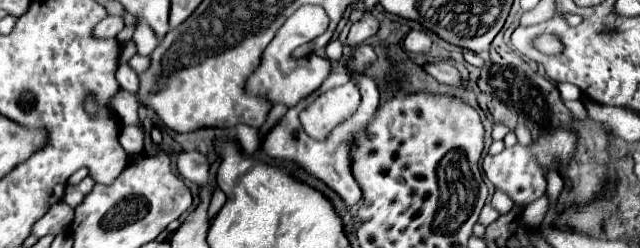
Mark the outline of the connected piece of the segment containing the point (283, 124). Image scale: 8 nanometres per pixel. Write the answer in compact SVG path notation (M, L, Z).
M333 73L333 75L329 75L329 79L323 81L323 85L317 89L319 93L313 91L309 97L301 99L295 107L289 107L289 111L285 113L285 117L283 117L279 123L275 123L275 125L271 127L271 131L269 131L267 137L263 139L261 147L263 147L263 151L265 151L271 159L297 163L299 167L303 167L305 171L309 171L311 175L315 175L317 179L321 179L323 183L327 183L331 189L335 189L335 191L343 197L343 201L347 203L347 207L353 207L353 205L363 197L363 191L361 191L361 187L359 187L359 183L357 183L357 179L355 179L355 175L353 175L353 171L351 171L351 157L353 157L353 141L351 141L351 137L353 137L355 133L359 133L359 131L363 131L363 129L369 125L371 117L375 115L375 109L377 109L377 105L379 105L377 83L375 83L369 75L359 77L357 83L359 83L359 87L361 87L361 105L359 105L357 113L355 113L353 117L349 117L343 125L337 125L335 131L331 131L331 137L327 137L325 141L315 141L315 139L311 139L311 137L303 131L303 127L301 127L301 123L299 123L299 113L301 113L309 103L313 103L313 101L317 99L317 95L321 95L323 91L329 91L331 87L343 85L343 83L347 83L347 81L349 81L349 75L345 75L345 73Z

